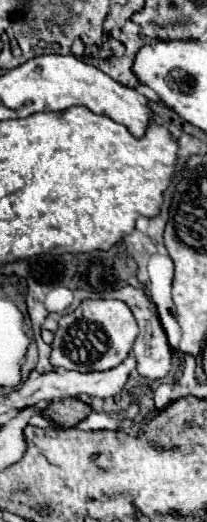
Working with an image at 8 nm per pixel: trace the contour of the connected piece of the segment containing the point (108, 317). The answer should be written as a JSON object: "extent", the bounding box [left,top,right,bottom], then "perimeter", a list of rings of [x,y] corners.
{"extent":[50,299,138,371],"perimeter":[[[88,299],[82,301],[80,307],[68,315],[64,315],[58,323],[58,331],[54,333],[50,365],[54,369],[66,371],[106,371],[120,365],[138,335],[138,325],[126,303],[116,299]]]}

